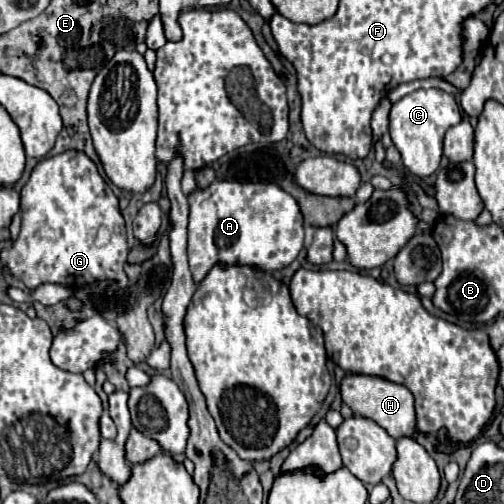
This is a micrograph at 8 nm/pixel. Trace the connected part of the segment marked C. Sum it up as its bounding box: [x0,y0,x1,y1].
[389,88,461,178]

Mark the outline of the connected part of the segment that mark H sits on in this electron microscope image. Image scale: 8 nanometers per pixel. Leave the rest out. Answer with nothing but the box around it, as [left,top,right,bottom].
[341,374,415,440]

